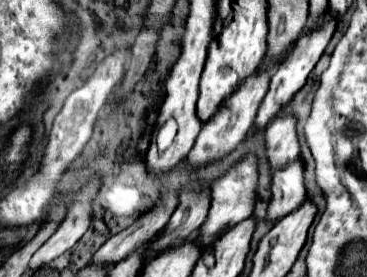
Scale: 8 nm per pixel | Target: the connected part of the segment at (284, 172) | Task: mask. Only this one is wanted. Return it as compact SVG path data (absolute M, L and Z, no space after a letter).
M297 157L293 163L287 163L283 169L277 169L273 173L271 181L271 203L267 217L269 219L281 219L289 211L301 205L305 199L305 167L301 157Z

